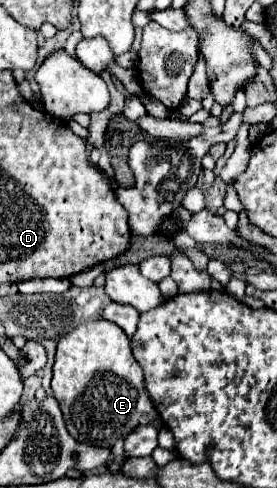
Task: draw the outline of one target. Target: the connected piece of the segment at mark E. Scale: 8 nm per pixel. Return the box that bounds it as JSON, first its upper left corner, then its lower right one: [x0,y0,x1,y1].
[51,319,157,447]

